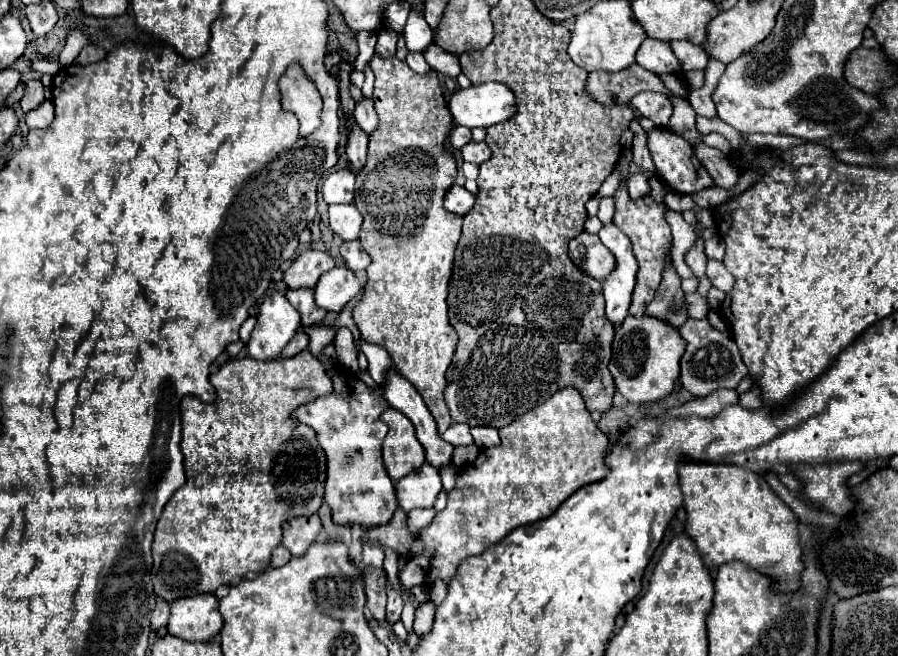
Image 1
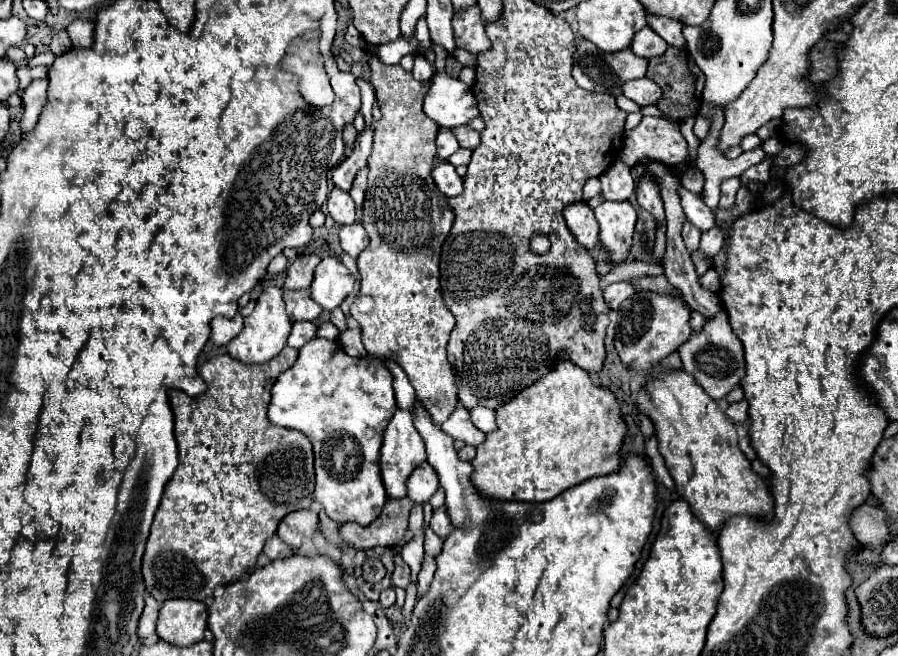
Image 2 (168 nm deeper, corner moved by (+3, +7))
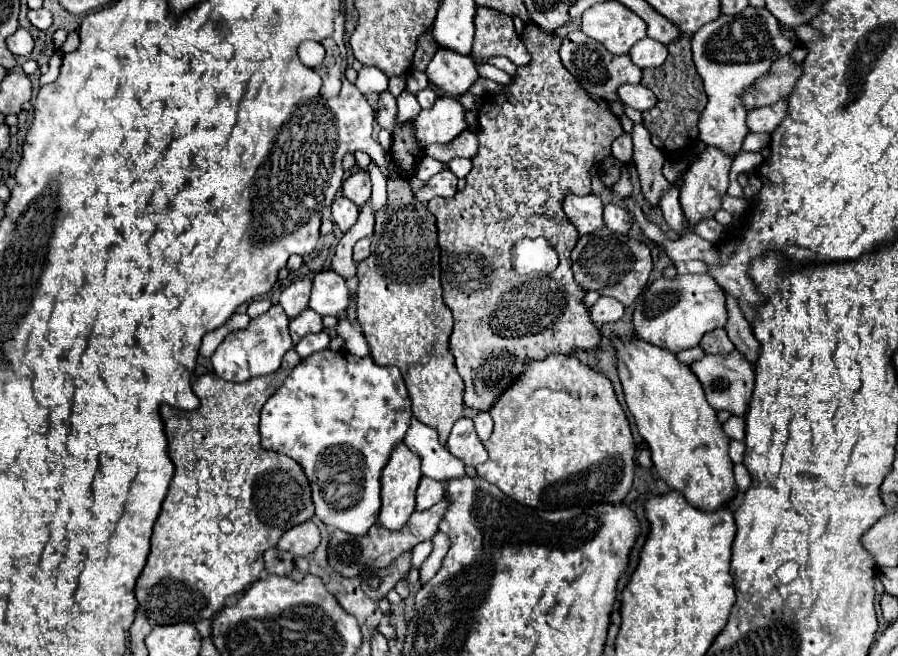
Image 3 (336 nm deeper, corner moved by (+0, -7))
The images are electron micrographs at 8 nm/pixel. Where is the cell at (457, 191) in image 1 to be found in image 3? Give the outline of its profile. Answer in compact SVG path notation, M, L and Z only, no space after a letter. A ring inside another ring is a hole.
M451 170L437 172L423 188L415 192L415 199L421 202L431 200L433 196L445 196L451 198L457 194L457 176Z

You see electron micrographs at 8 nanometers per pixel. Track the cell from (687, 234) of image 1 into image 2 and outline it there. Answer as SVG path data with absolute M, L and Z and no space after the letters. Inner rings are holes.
M720 310L716 318L708 318L704 328L700 332L694 332L678 352L682 358L682 370L694 376L696 384L700 384L712 400L724 398L744 378L744 348L740 338L732 332L728 314L724 310Z

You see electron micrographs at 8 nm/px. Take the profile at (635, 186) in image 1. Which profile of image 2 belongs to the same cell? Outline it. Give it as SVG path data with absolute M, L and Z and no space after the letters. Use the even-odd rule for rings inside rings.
M630 200L622 202L602 202L596 210L596 220L600 224L602 250L608 254L606 264L610 268L628 262L632 234L636 224L636 212Z

